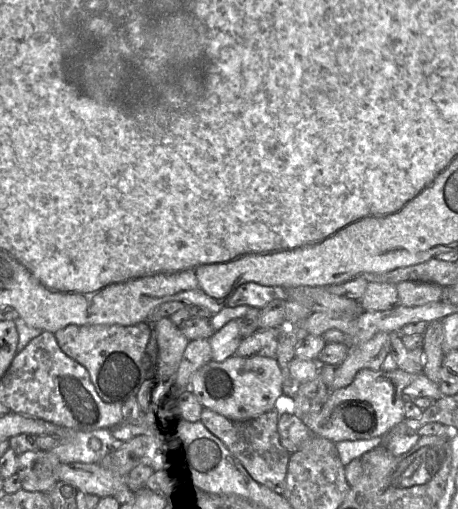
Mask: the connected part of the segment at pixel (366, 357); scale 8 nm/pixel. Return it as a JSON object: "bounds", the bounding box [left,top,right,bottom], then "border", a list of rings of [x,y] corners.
{"bounds":[329,333,391,394],"border":[[[378,333],[370,340],[350,345],[347,358],[339,365],[329,394],[347,387],[362,369],[381,369],[385,357],[390,353],[391,334]]]}

